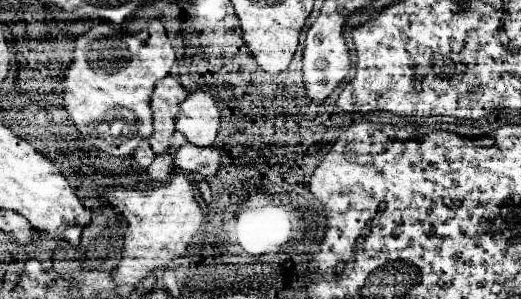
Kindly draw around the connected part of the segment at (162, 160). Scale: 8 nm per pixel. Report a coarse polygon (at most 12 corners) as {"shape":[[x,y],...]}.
{"shape":[[156,155],[146,167],[154,181],[165,182],[175,168],[172,155]]}

